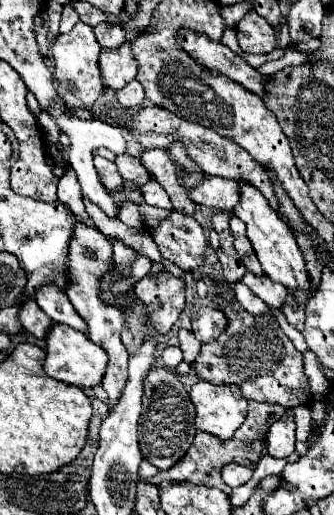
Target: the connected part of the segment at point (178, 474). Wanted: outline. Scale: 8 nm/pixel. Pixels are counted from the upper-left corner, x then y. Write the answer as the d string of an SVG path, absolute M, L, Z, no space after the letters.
M249 403L249 415L247 419L243 421L243 425L235 431L235 435L227 441L221 441L219 437L215 435L207 435L205 431L197 431L189 451L185 453L183 459L179 459L171 469L167 469L165 473L159 471L155 477L151 479L145 479L147 483L151 485L161 485L163 481L169 481L169 483L193 483L193 485L205 485L205 487L227 487L223 481L221 481L221 469L227 465L227 463L237 463L237 465L247 465L247 467L255 470L261 457L262 450L264 448L265 435L269 431L269 427L283 419L287 413L285 413L285 407L279 407L279 405L271 405L271 403Z

